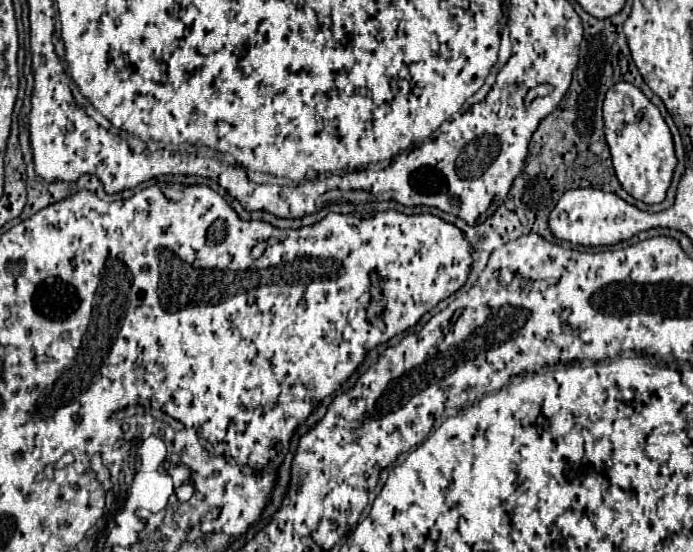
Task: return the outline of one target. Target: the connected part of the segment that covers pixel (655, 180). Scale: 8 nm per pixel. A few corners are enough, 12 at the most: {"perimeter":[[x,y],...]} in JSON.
{"perimeter":[[631,83],[603,103],[621,187],[661,203],[677,165],[659,109]]}

